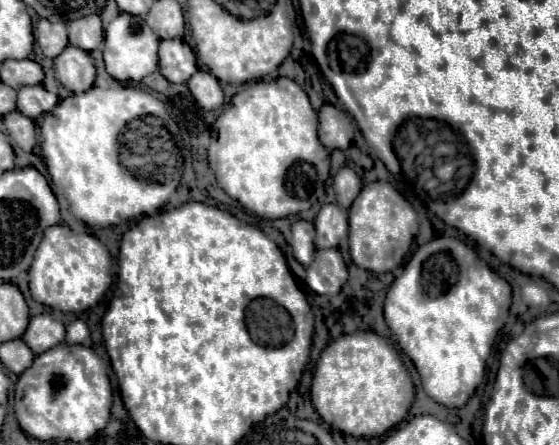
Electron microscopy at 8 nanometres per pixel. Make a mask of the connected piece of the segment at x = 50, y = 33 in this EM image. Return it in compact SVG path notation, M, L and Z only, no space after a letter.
M41 19L37 23L37 33L35 39L43 51L45 57L53 59L57 57L65 47L67 47L67 31L65 23L51 23L49 19Z

